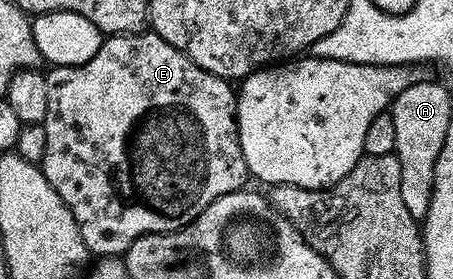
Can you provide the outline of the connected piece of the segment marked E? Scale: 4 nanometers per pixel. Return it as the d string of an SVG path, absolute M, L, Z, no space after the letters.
M142 30L123 32L120 36L106 35L95 58L75 66L53 66L48 71L45 76L47 114L44 123L47 146L39 167L47 182L51 182L55 194L59 194L59 198L63 198L63 202L71 210L79 226L79 234L94 257L117 258L129 249L135 238L152 232L175 232L178 228L186 228L200 212L211 206L211 202L215 202L215 198L223 198L223 194L239 192L246 187L247 169L237 137L237 101L230 81L222 80L221 77L203 70L195 62L191 62L191 58L175 50L175 46L159 38L156 32Z

